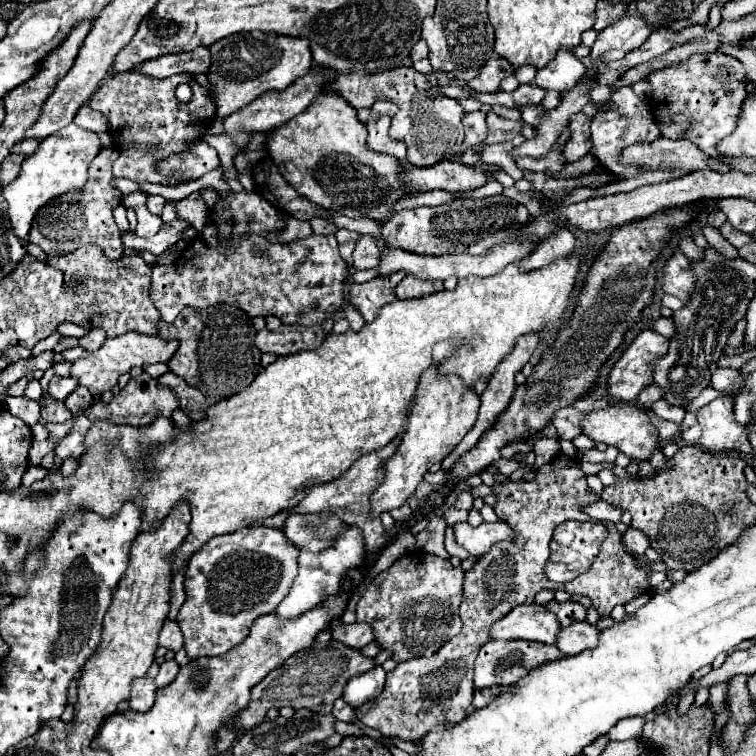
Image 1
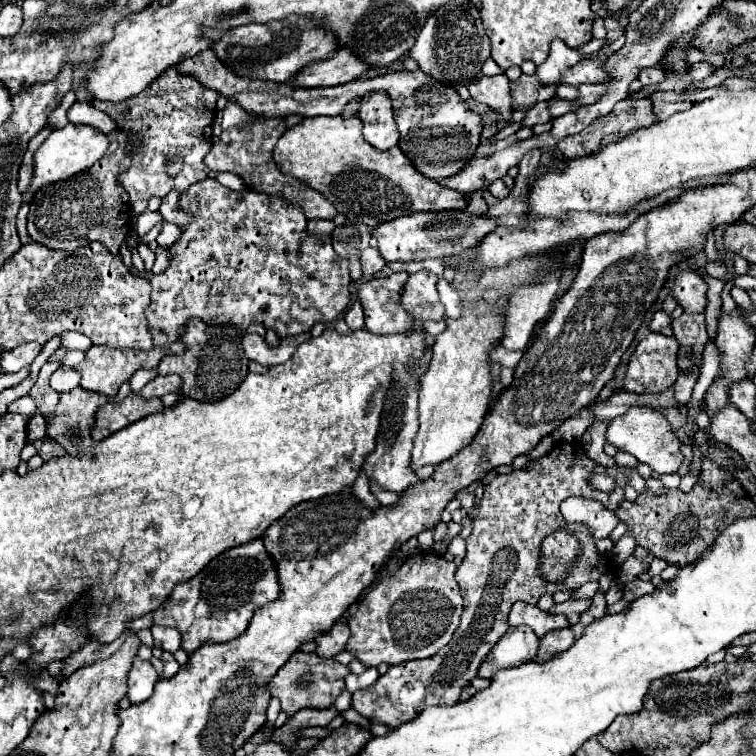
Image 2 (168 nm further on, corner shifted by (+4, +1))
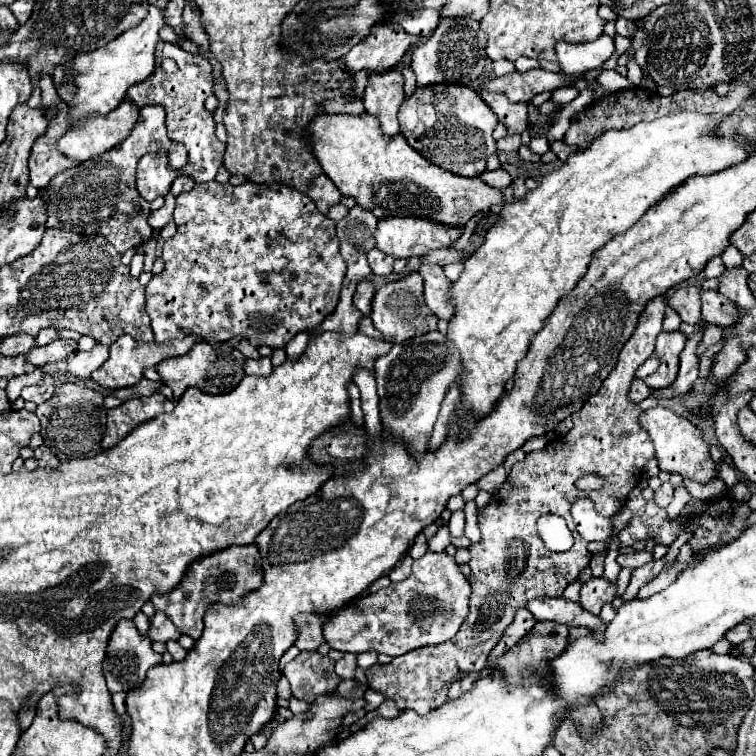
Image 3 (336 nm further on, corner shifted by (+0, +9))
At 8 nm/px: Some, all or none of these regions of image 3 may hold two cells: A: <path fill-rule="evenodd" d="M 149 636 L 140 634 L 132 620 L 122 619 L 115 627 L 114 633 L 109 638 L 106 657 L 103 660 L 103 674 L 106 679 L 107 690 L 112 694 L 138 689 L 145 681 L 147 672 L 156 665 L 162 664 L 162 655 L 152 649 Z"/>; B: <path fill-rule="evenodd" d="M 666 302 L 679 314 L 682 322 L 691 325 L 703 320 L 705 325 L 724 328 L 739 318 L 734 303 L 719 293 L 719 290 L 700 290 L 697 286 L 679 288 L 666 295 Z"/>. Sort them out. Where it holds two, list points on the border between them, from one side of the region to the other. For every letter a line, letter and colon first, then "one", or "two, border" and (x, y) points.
A: one
B: two, border (700, 290), (700, 314), (702, 319)

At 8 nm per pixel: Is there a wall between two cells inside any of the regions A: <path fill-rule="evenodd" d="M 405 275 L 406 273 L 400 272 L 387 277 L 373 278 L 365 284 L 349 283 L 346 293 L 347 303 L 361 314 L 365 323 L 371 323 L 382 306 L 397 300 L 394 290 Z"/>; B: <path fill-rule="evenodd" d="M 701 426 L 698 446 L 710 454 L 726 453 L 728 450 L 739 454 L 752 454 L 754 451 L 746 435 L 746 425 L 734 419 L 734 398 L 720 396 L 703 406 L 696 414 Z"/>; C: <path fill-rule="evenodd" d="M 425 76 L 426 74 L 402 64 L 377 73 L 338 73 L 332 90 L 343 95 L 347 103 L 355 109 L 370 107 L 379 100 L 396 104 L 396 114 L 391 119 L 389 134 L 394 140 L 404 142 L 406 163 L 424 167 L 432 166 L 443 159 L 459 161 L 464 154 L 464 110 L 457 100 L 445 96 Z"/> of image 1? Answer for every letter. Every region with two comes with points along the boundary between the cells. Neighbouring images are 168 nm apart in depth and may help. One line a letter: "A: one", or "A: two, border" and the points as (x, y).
A: one
B: one
C: one

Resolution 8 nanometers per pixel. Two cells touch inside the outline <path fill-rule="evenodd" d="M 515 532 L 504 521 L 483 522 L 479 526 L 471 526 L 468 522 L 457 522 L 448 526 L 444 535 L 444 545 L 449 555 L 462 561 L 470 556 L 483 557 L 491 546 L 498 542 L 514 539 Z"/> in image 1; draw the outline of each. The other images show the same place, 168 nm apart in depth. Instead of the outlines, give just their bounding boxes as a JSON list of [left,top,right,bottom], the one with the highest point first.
[[453,521,515,558],[444,526,470,561]]

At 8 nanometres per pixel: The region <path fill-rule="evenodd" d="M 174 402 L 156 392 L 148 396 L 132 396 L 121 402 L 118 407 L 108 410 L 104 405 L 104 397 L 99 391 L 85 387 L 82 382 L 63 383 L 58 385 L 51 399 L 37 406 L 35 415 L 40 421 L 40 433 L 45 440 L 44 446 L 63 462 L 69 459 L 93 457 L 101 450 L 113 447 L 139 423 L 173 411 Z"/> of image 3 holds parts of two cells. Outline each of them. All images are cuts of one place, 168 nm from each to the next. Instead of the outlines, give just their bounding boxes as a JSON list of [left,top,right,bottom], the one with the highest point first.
[[37,383,108,462],[102,392,174,450]]

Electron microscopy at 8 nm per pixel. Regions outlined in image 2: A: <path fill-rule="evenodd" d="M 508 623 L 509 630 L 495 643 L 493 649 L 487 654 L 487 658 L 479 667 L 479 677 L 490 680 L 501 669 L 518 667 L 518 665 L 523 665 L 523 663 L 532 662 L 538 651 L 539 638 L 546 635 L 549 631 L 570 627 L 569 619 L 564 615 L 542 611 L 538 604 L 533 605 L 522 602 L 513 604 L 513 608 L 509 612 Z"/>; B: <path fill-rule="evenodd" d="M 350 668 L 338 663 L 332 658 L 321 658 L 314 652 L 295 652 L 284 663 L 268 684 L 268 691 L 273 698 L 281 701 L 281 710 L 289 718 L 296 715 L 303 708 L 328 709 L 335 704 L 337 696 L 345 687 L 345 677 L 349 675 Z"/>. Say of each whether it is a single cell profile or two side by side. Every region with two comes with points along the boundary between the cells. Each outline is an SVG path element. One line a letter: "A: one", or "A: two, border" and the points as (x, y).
A: two, border (509, 626), (526, 624), (539, 637)
B: one

